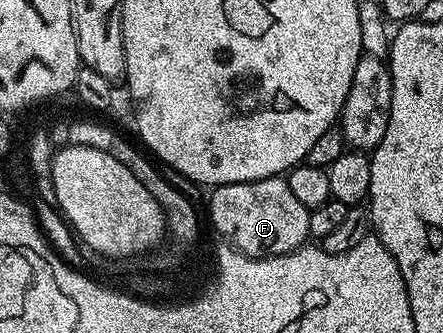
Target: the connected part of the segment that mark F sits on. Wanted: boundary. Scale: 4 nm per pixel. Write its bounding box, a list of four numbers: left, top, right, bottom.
[209,176,310,260]

